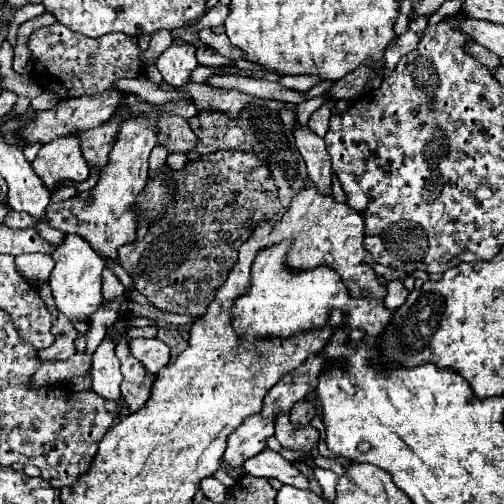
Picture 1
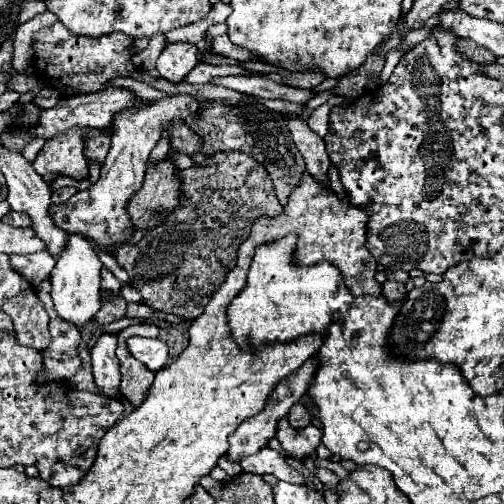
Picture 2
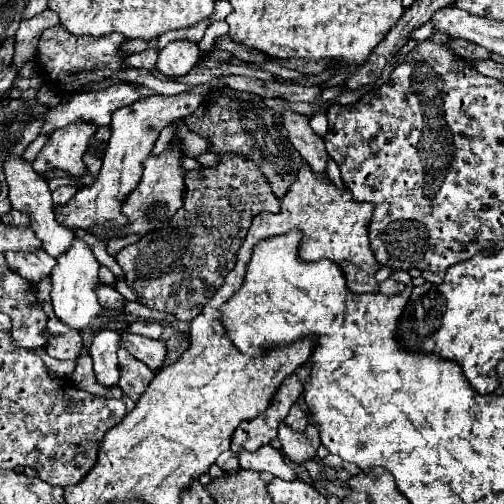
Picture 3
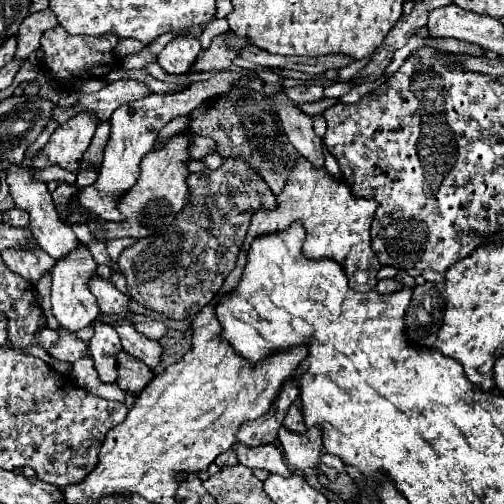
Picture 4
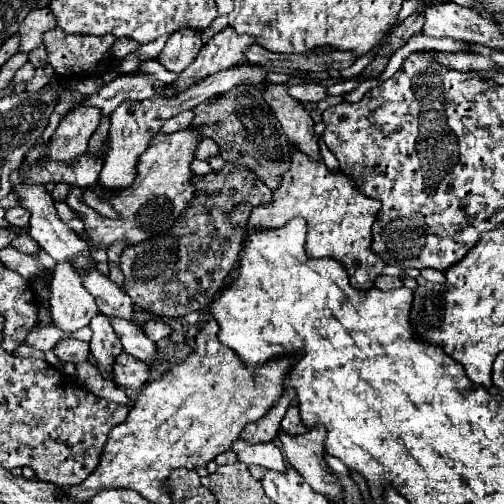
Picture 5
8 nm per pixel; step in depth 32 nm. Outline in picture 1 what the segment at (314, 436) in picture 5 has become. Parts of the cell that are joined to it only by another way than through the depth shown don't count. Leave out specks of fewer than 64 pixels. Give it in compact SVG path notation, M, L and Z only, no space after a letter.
M278 414L274 420L276 426L276 438L278 442L288 448L288 450L298 450L308 454L316 444L318 444L318 430L312 426L304 426L304 428L294 428L292 422L288 420L288 414Z

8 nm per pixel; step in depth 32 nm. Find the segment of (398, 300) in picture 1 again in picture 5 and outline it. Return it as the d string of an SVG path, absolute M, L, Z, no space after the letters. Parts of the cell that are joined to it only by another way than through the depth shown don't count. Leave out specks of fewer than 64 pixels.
M378 276L378 280L376 280L376 284L374 284L376 288L380 288L380 290L394 290L394 288L400 288L402 286L402 278L400 276Z

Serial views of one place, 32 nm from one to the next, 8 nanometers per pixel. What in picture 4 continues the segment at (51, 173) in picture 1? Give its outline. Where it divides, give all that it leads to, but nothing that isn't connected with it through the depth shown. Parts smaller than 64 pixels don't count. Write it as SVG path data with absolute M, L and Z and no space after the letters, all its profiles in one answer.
M80 114L68 120L64 126L56 128L48 144L40 150L32 168L48 168L48 164L62 164L62 168L80 168L80 158L90 146L90 140L96 132L96 118L92 114Z

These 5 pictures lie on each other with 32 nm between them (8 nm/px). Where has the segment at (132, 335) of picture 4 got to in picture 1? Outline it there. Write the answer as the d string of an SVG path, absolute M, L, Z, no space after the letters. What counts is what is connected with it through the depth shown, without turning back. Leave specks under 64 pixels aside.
M134 338L130 342L130 350L134 358L138 358L144 364L144 368L152 374L158 374L158 370L170 362L170 348L158 338L154 340Z

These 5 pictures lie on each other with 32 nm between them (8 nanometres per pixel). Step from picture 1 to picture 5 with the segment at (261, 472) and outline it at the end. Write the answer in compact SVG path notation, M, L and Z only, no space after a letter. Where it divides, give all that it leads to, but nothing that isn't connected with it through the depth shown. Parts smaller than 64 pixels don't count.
M236 440L232 444L232 450L238 454L238 460L244 462L246 466L254 464L254 466L262 466L266 470L276 470L276 472L284 472L284 468L286 468L280 448L274 446L272 442L248 444L244 440Z

